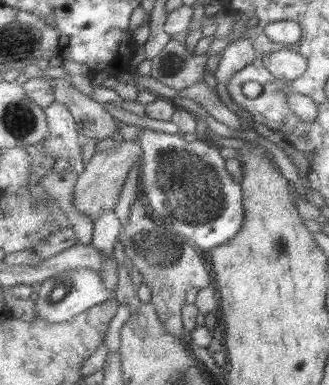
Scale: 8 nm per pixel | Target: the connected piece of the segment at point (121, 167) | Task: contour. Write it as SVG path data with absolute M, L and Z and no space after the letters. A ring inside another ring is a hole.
M138 137L133 140L123 138L121 141L117 141L117 145L114 148L108 148L108 150L97 154L94 153L87 164L86 171L79 174L76 193L74 193L76 194L76 206L84 214L88 214L94 224L102 212L113 210L114 205L120 199L120 193L122 193L124 181L128 179L130 168L134 167L136 161L140 161L140 157L144 155L144 148L142 148Z

